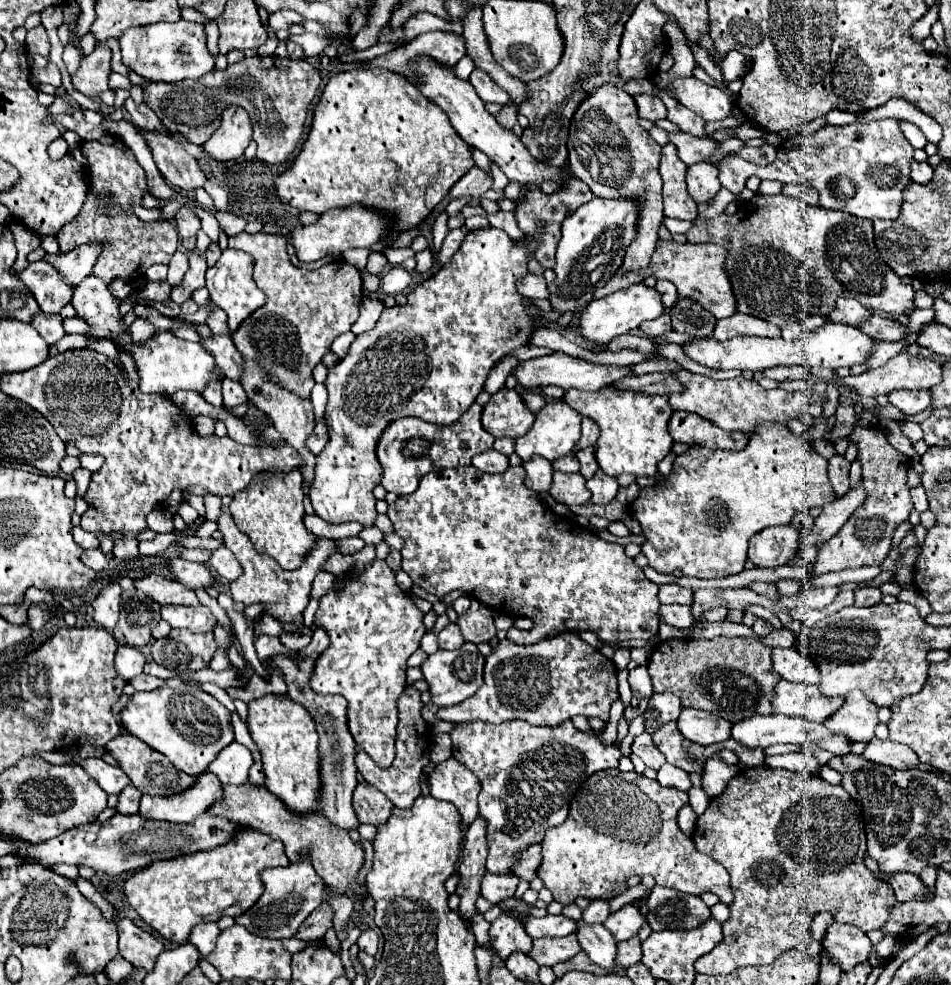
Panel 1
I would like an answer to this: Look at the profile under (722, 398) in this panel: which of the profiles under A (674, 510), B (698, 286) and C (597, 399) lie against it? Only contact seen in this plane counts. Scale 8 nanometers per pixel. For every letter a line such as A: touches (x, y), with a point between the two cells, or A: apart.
A: touches (767, 421)
B: apart
C: touches (669, 403)

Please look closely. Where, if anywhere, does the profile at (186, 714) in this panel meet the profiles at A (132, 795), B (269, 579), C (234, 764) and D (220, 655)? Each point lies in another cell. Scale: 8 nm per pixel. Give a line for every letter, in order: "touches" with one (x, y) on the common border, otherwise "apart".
A: apart
B: apart
C: touches (220, 752)
D: apart

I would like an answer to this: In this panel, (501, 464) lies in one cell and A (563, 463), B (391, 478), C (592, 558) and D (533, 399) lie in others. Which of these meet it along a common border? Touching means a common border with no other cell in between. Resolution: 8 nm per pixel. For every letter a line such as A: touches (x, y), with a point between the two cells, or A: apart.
A: apart
B: touches (480, 453)
C: touches (489, 473)
D: apart

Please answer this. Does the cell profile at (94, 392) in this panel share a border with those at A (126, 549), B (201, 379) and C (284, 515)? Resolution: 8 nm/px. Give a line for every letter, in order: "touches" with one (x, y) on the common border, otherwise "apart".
A: touches (129, 537)
B: touches (139, 377)
C: touches (240, 490)

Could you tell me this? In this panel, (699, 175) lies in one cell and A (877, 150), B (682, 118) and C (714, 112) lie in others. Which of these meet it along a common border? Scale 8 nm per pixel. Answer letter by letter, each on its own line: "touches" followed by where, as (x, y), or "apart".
A: touches (717, 176)
B: apart
C: apart

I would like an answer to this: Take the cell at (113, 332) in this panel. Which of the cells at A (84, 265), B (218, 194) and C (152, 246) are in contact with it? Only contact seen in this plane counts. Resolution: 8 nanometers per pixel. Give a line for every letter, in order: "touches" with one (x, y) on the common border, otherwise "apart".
A: touches (83, 279)
B: apart
C: touches (100, 277)

